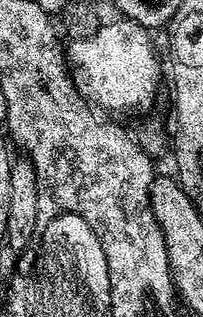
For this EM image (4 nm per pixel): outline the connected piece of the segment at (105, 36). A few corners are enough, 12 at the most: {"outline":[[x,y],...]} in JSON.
{"outline":[[115,17],[70,40],[76,91],[107,111],[149,106],[159,55],[139,23]]}

